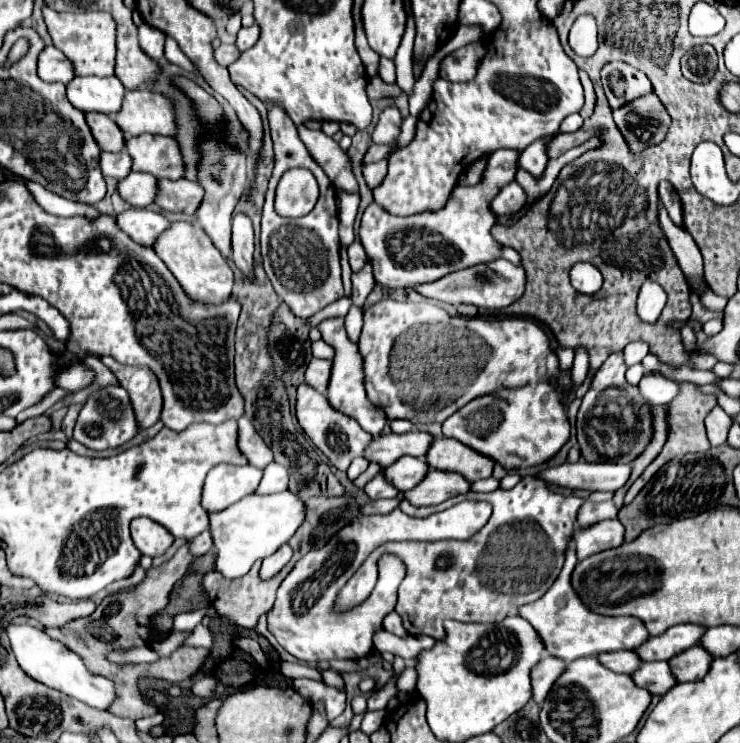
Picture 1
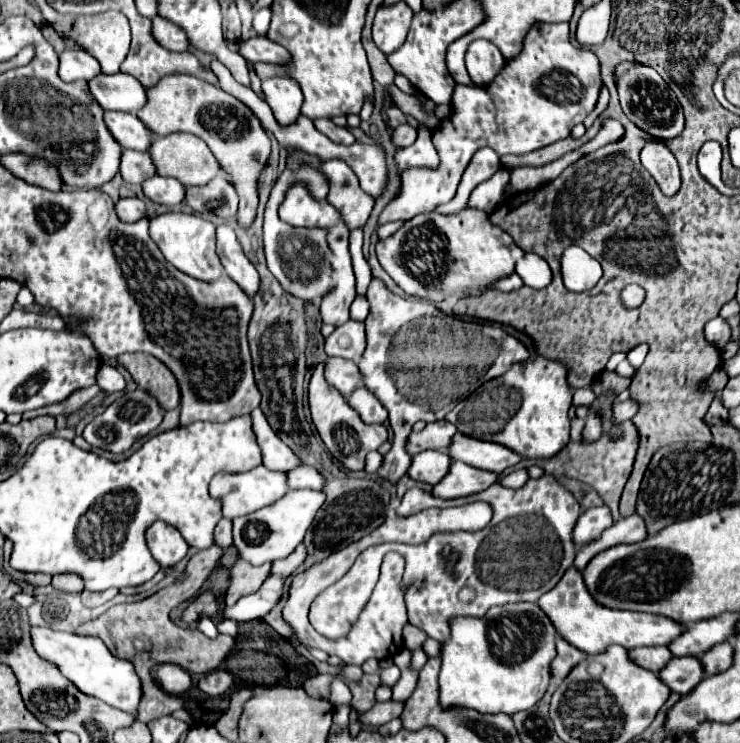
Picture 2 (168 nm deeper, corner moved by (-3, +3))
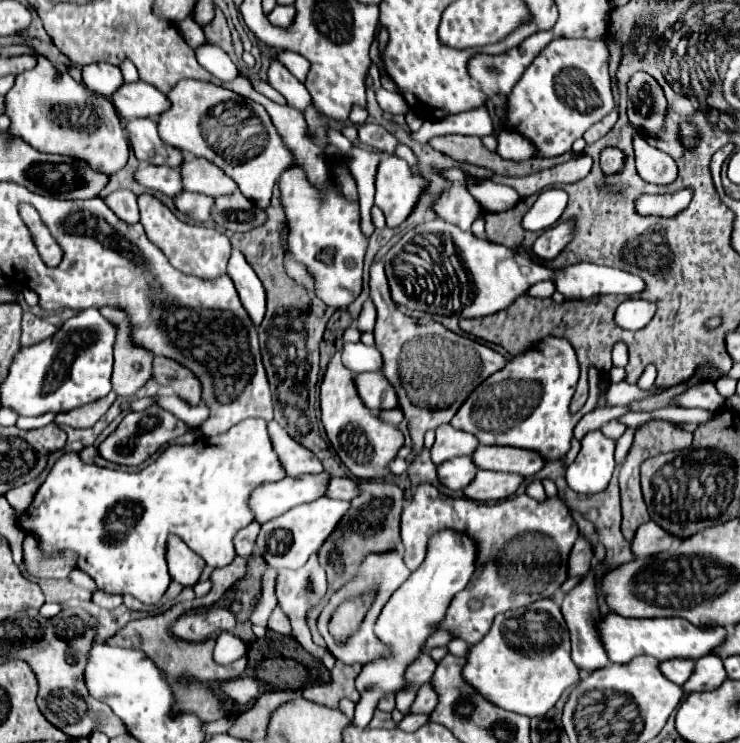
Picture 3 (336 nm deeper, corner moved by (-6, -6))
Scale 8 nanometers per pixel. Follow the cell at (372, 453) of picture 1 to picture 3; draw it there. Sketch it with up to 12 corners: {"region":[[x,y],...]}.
{"region":[[436,428],[430,458],[438,466],[456,456],[472,456],[478,440],[454,430]]}

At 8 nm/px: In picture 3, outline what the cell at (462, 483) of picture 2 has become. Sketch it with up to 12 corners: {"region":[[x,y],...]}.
{"region":[[478,470],[464,498],[496,502],[512,496],[520,474]]}

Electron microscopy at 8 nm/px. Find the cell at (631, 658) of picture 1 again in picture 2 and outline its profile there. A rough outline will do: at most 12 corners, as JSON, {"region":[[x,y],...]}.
{"region":[[669,647],[631,649],[631,659],[661,671],[673,653]]}

